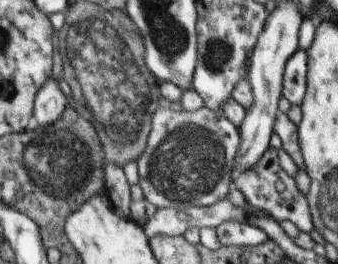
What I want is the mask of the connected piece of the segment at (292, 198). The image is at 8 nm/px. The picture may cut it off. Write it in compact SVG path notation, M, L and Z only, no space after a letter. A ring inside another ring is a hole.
M268 148L257 165L251 170L234 173L233 182L246 197L247 203L267 211L272 219L281 222L290 220L301 232L315 230L307 197L298 190L294 178L279 164L278 149Z

